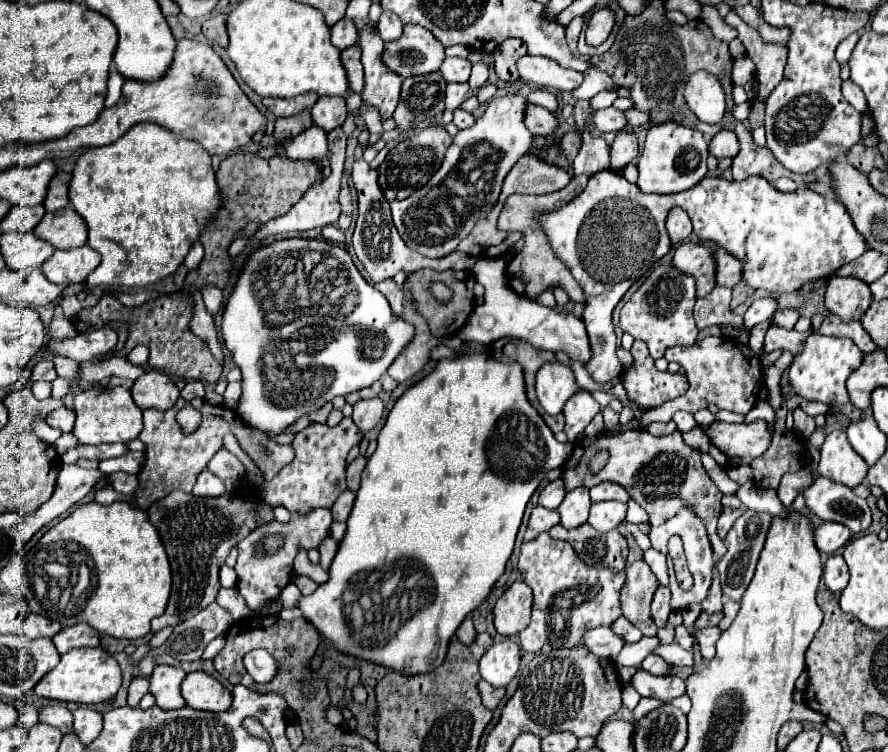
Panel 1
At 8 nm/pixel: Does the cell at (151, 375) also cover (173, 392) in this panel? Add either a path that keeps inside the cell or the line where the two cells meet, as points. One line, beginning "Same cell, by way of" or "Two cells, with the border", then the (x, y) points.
Same cell, by way of (167, 389)

